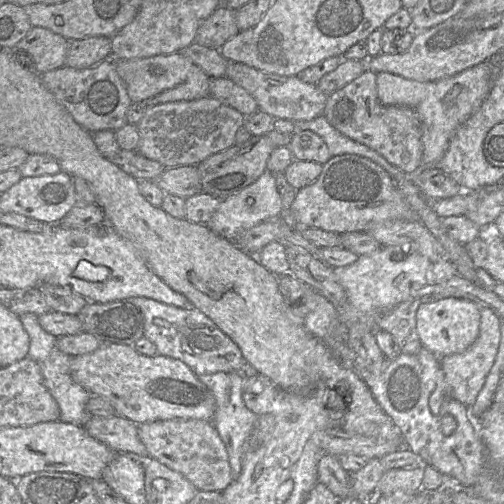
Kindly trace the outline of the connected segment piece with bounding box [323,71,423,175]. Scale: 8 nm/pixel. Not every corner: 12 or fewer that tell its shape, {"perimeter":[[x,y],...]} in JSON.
{"perimeter":[[376,73],[330,94],[323,116],[406,174],[421,169],[419,117],[382,104]]}

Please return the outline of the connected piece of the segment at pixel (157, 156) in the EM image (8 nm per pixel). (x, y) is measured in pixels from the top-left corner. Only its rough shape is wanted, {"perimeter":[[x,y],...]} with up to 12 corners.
{"perimeter":[[212,96],[150,106],[137,153],[165,168],[235,144],[246,117]]}

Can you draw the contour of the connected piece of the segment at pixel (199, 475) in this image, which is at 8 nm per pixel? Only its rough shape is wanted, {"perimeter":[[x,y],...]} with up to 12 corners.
{"perimeter":[[212,422],[138,425],[147,454],[201,491],[233,481]]}

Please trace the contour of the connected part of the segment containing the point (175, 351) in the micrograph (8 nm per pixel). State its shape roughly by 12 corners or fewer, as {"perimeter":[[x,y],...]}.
{"perimeter":[[130,297],[157,355],[236,373],[238,345],[200,310]]}

